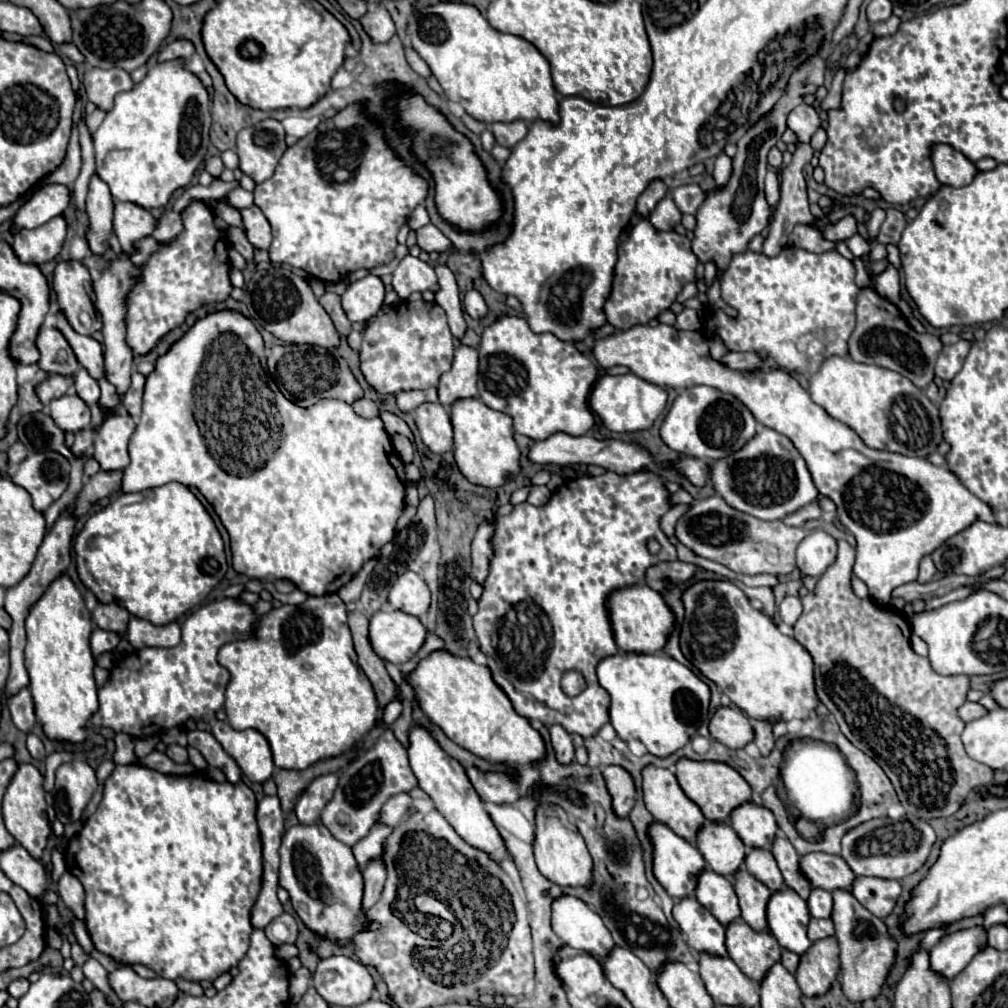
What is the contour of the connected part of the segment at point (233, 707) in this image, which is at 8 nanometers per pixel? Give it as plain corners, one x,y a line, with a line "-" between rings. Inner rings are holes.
336,593
322,595
322,597
308,597
302,605
282,605
278,609
272,609
272,611
260,615
258,623
256,623
256,629
248,639
238,639
238,641
232,641
232,643
226,643
224,647
220,647
218,663
222,667
226,667
228,673
230,673
230,681
228,681
226,693
224,693
226,695
224,711
226,711
228,723
234,729
252,727
252,729
260,731
268,739
268,743
272,747
276,767
282,767
282,769
306,769
308,765
312,765
312,763
316,763
320,759
342,755
344,751
356,747
358,741
362,741
378,721
378,703
376,703
372,685
370,685
366,673
362,673
362,669
356,663
356,651
354,651
352,635
350,635
350,629
348,629
348,623
346,623
346,605
342,603
342,599

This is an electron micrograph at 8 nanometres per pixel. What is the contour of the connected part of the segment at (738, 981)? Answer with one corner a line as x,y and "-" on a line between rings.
700,955
700,977
718,1005
758,1007
758,985
748,979
730,957

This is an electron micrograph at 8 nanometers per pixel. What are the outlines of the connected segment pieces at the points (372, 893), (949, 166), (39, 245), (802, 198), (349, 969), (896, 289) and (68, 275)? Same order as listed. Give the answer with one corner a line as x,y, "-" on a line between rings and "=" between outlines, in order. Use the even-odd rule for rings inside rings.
380,857
368,863
368,867
362,873
362,879
364,879
362,911
368,911
380,899
380,893
382,893
384,881
386,881
386,871
384,871
384,865
382,865
=
944,143
934,145
930,159
934,165
934,173
942,185
964,187
978,173
978,169
952,145
944,145
=
58,215
46,221
46,225
40,225
36,229
20,229
14,235
12,247
22,261
42,265
60,253
64,237
66,237
66,219
=
790,163
784,169
784,181
780,189
780,203
774,213
774,221
770,223
768,237
764,241
766,257
776,257
788,243
788,235
798,223
814,223
816,217
810,213
806,181
802,175
802,167
=
344,955
320,959
312,983
324,1001
342,1007
362,1005
374,991
374,981
366,967
=
888,265
888,269
880,275
874,277
874,289
886,297
892,303
898,303
898,295
900,295
900,279
898,279
898,271
=
62,261
54,269
54,283
52,283
56,295
58,295
58,305
70,325
82,333
82,335
92,335
94,331
102,329
102,319
94,307
94,291
92,291
92,277
88,269
80,261
-
86,311
92,317
92,327
86,329
78,315

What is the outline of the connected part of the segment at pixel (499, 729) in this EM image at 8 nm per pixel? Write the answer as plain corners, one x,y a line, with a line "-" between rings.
434,651
418,663
408,675
408,681
416,691
424,715
466,751
486,761
514,767
544,761
546,745
542,735
526,717
514,711
506,693
494,683
488,667
474,663
470,657
454,657
446,651

